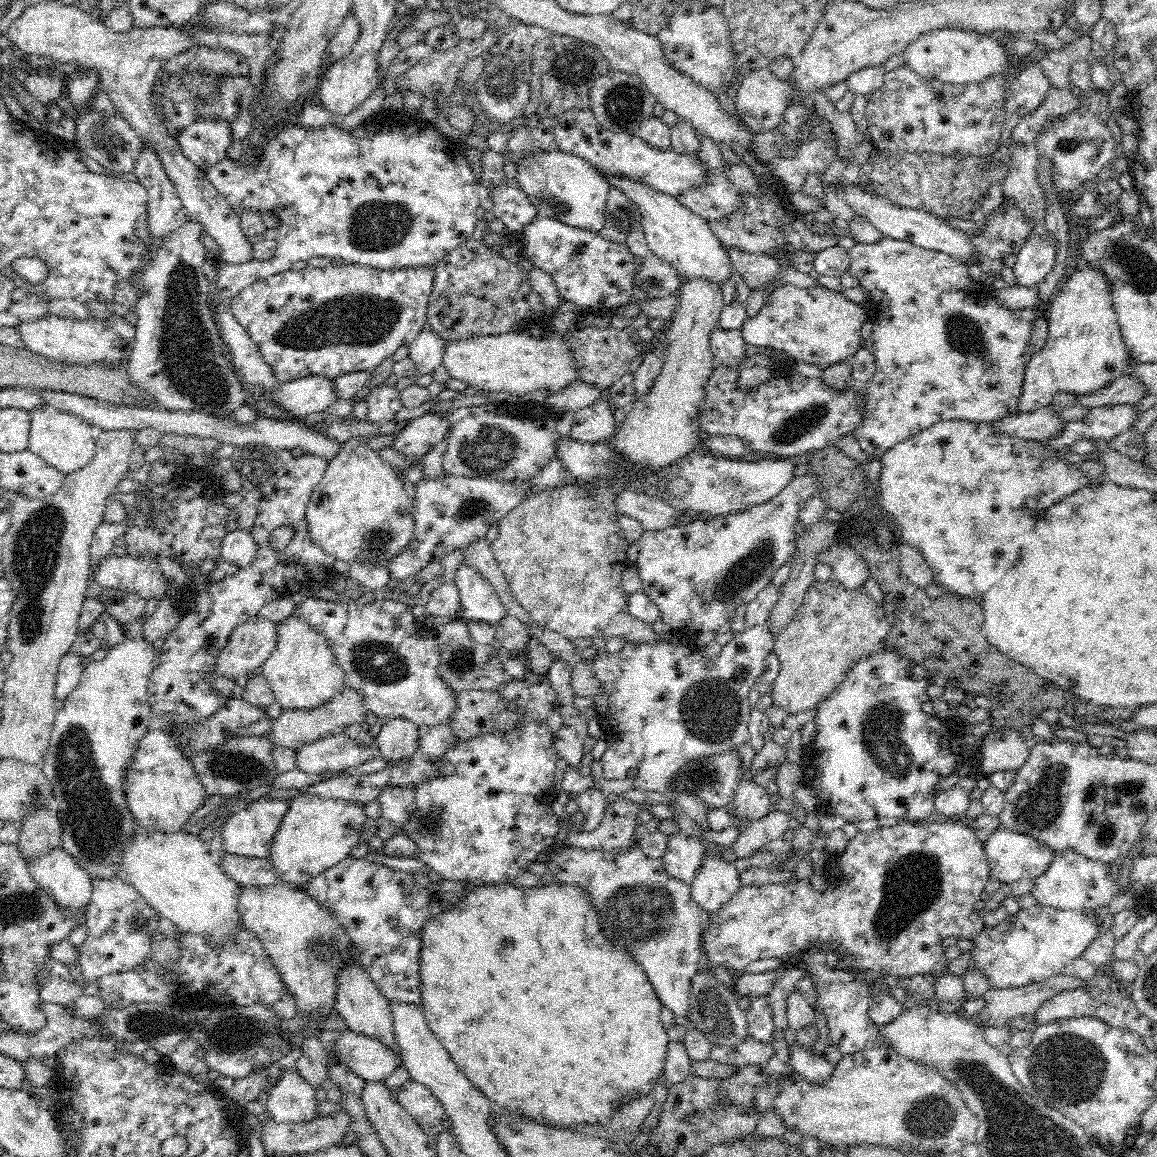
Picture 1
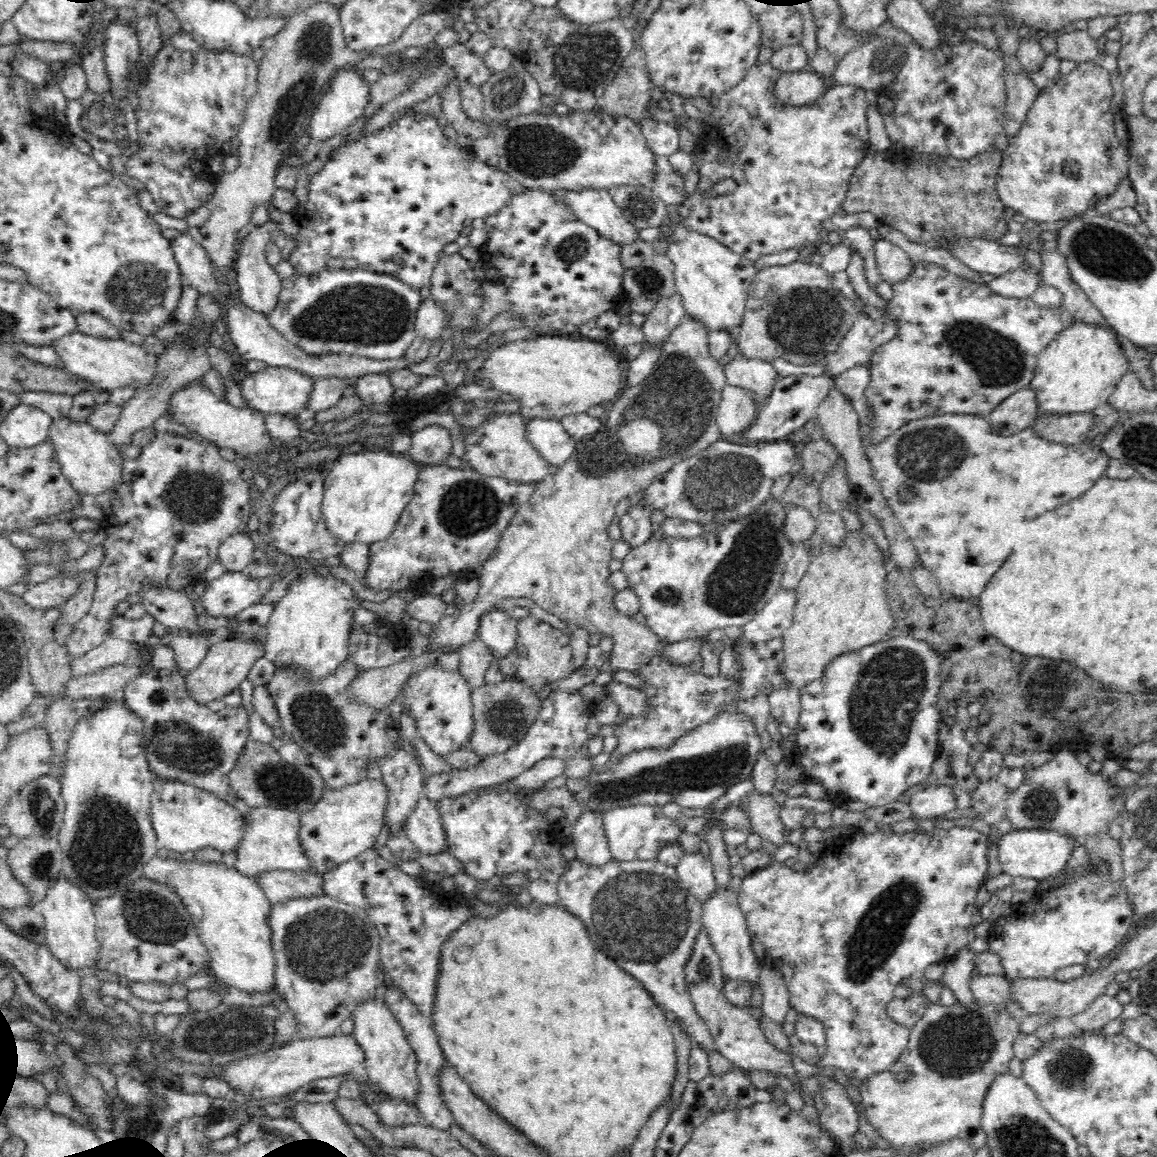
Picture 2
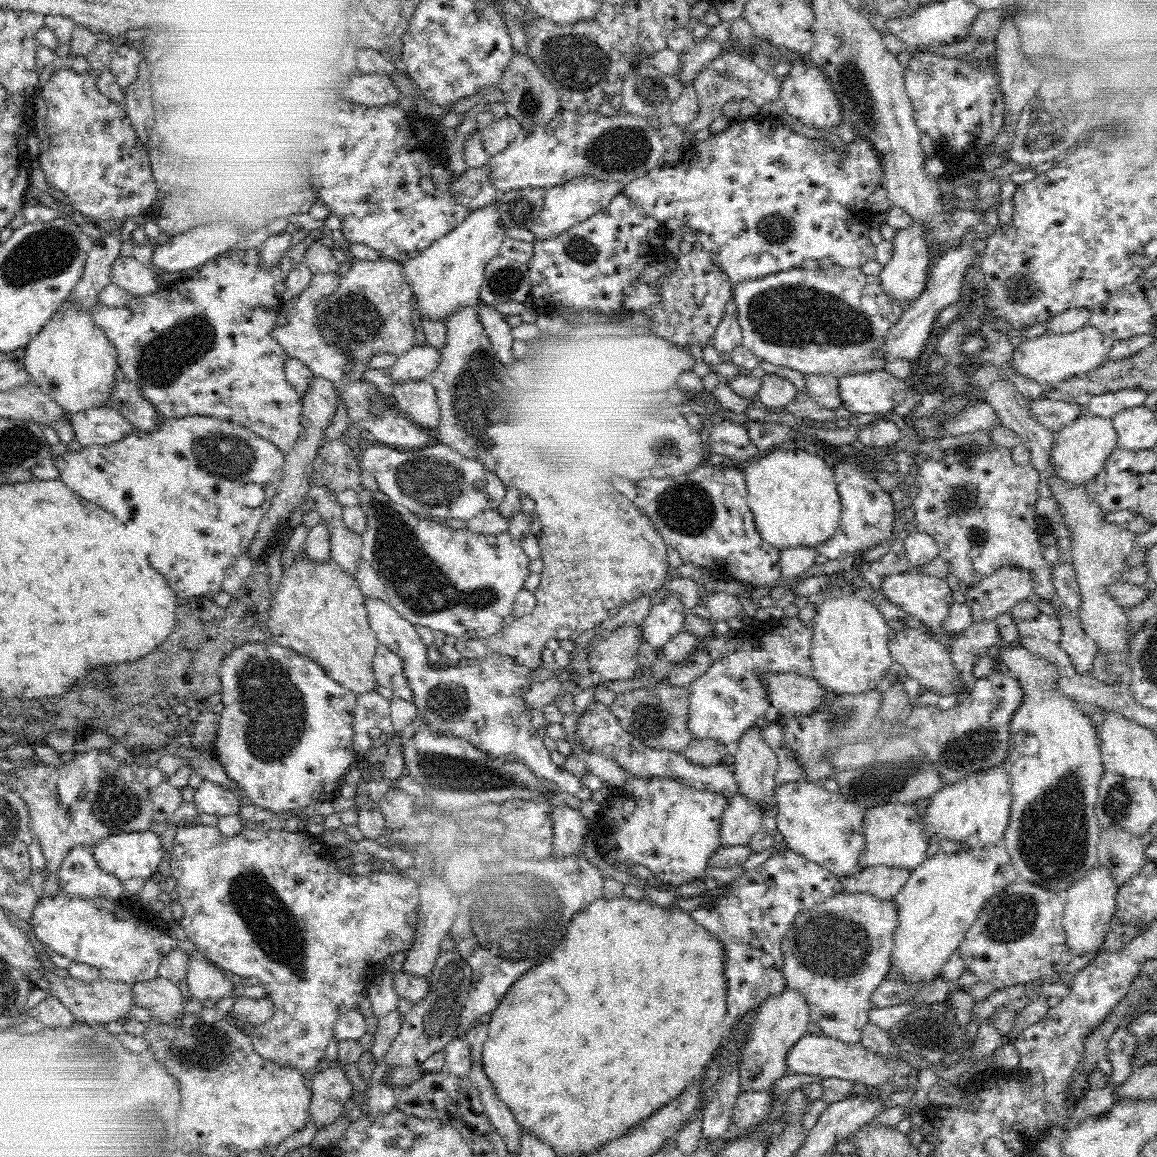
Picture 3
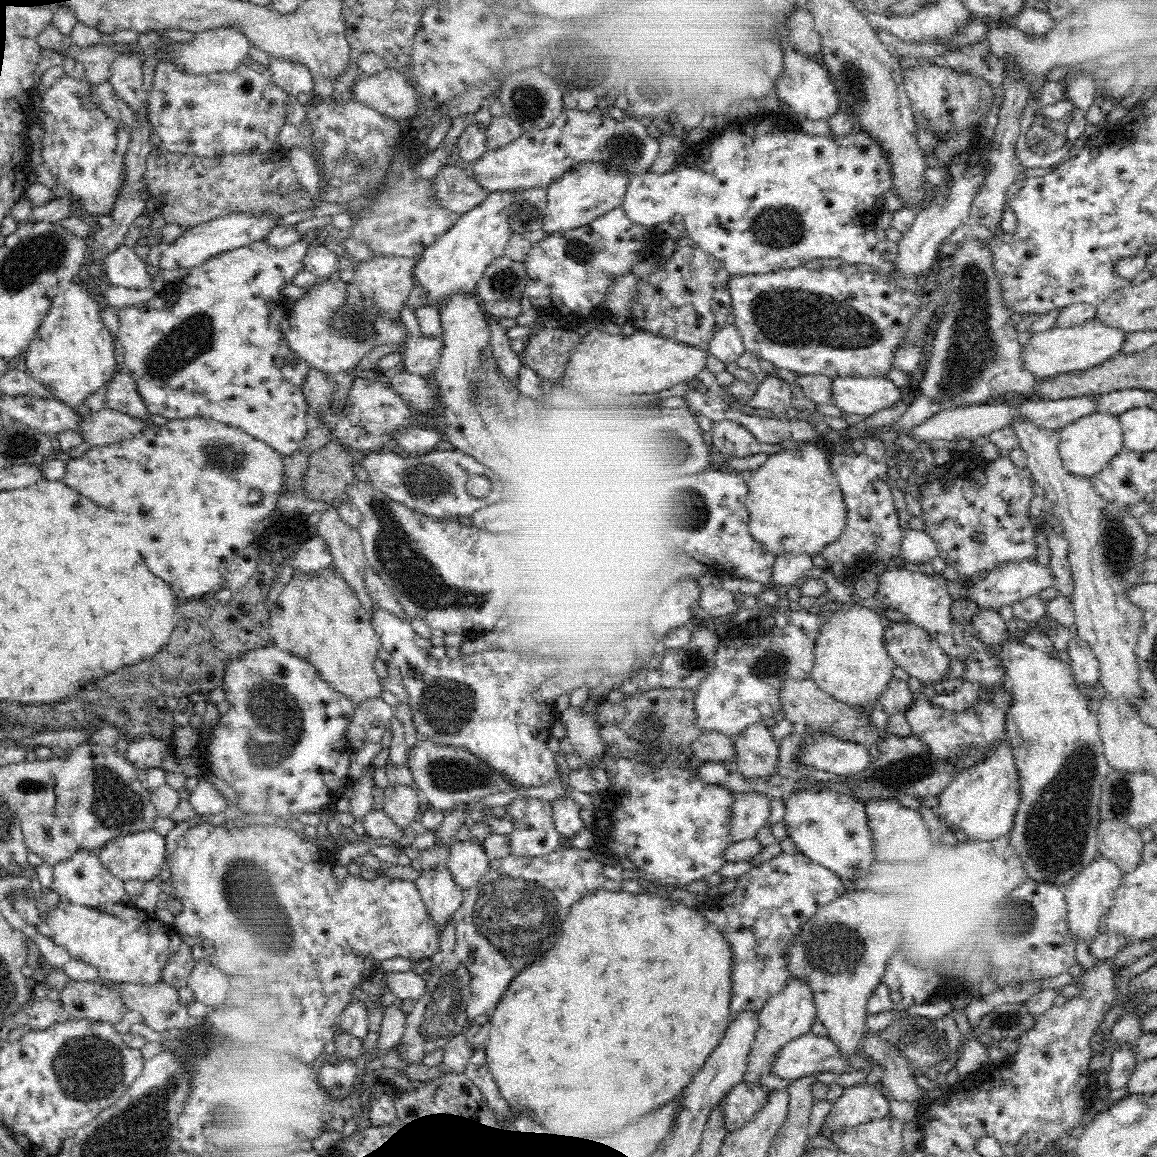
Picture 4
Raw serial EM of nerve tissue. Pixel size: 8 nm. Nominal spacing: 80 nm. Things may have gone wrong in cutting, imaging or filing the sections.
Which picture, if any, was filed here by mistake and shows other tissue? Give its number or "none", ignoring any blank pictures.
none

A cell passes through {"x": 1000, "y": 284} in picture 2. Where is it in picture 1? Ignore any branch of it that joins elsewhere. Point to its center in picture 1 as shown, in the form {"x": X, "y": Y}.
{"x": 1034, "y": 261}

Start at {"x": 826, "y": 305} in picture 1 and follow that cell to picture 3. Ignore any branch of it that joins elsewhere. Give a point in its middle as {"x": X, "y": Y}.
{"x": 300, "y": 339}

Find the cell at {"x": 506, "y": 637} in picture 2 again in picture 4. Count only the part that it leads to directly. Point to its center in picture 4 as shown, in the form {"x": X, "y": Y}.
{"x": 673, "y": 610}

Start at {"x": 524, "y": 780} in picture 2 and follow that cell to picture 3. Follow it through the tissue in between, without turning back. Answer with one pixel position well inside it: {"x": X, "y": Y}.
{"x": 616, "y": 776}

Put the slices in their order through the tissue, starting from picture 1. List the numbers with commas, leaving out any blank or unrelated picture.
1, 4, 3, 2

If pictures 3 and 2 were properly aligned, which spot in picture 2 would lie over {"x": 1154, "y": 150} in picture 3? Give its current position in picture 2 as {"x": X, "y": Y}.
{"x": 2, "y": 150}

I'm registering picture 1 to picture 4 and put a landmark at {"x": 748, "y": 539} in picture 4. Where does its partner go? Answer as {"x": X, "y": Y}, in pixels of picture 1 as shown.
{"x": 408, "y": 539}

